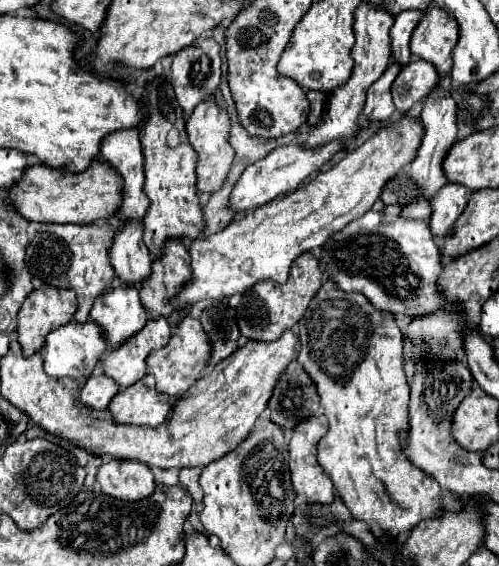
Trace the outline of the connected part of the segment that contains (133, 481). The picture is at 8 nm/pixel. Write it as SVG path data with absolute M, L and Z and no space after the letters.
M112 459L104 463L98 469L98 483L106 495L122 501L146 499L156 489L150 467L128 459Z

